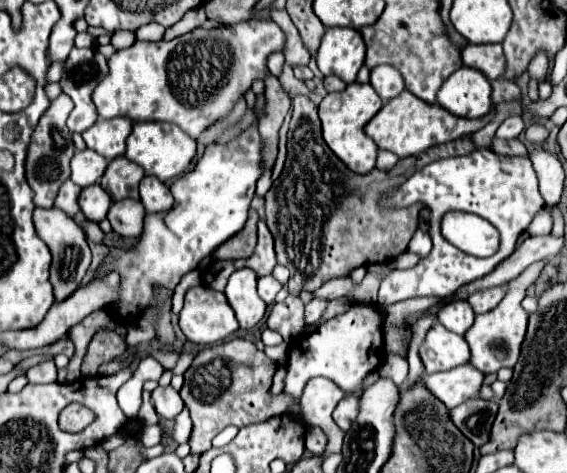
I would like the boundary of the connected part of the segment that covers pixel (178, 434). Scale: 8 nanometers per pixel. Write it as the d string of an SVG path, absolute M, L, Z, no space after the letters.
M185 406L182 413L174 419L174 427L172 427L172 439L176 443L186 443L192 431L192 421L187 407Z

